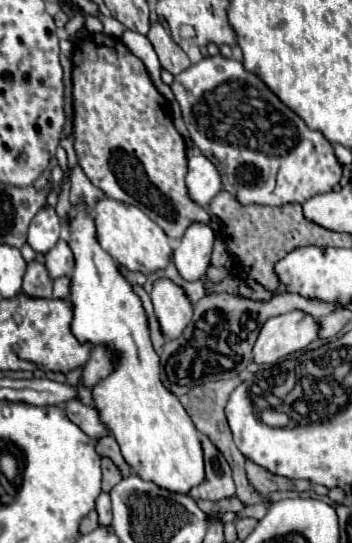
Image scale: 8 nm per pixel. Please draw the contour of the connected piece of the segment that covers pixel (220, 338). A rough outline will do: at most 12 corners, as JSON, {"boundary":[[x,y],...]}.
{"boundary":[[204,296],[160,354],[164,386],[182,396],[236,378],[268,318],[320,302]]}

